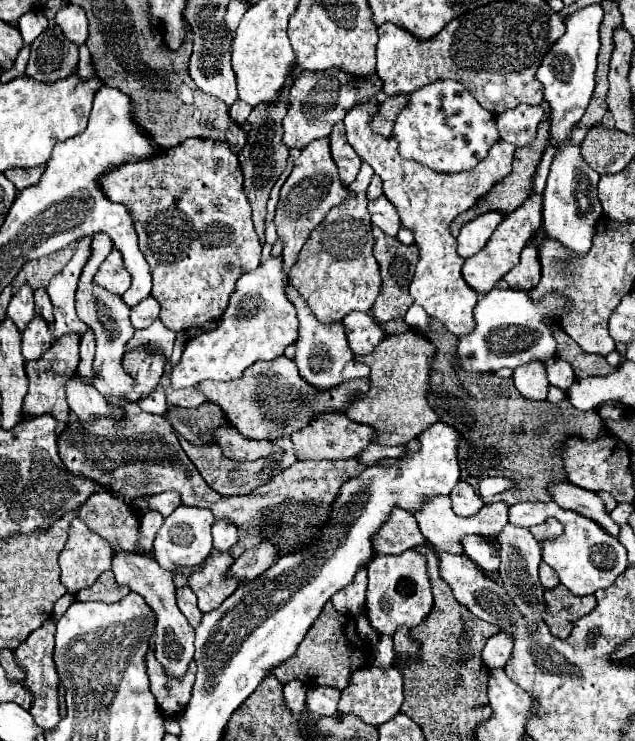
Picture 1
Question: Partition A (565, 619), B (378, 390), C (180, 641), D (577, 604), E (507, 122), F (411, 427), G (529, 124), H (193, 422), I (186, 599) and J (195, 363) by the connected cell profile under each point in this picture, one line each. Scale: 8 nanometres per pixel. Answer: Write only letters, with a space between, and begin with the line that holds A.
A D
B F
C
E G
H
I
J

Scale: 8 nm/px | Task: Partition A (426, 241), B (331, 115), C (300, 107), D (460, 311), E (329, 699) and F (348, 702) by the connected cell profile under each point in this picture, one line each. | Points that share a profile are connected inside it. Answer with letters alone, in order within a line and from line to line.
A D
B C
E
F

